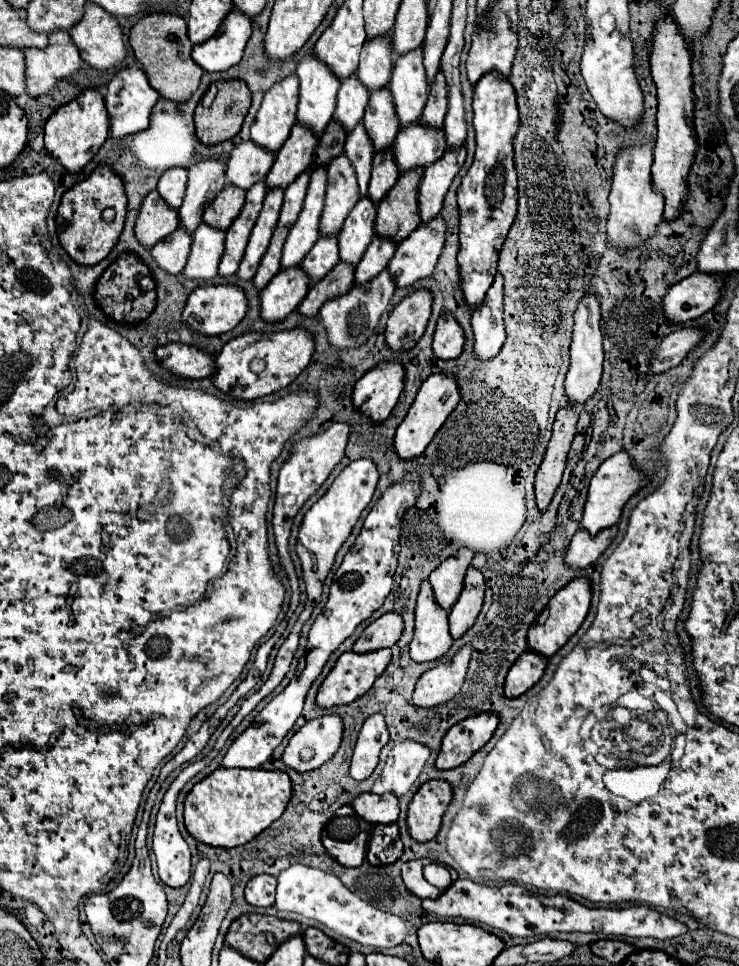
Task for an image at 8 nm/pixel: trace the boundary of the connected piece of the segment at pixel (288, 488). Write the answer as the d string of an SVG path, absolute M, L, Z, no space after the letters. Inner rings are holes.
M344 422L332 424L328 430L322 430L318 436L304 438L300 442L296 442L290 458L284 462L284 466L280 470L272 524L274 524L278 554L282 558L284 570L288 572L288 578L290 578L290 584L292 584L292 592L300 592L300 588L298 588L298 576L294 572L294 564L292 564L292 558L290 558L290 552L288 552L288 538L290 538L290 530L292 530L292 524L294 524L294 516L304 506L304 502L312 494L316 494L316 490L326 482L326 478L336 468L336 464L340 464L340 460L344 458L348 436L350 436L350 426L348 424L344 424Z

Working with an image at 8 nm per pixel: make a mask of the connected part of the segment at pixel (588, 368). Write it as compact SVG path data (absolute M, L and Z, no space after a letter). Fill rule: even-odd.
M592 292L586 298L582 298L582 302L578 304L574 322L576 324L574 324L574 338L570 346L570 370L564 380L564 390L566 390L566 398L570 406L582 406L590 396L594 396L594 392L600 386L602 360L604 360L602 334L600 334L600 308Z

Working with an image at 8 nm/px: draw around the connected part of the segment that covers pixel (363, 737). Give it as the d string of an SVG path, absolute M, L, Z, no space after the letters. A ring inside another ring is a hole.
M372 714L370 718L366 718L354 746L350 764L350 776L354 780L366 780L374 772L374 768L378 766L378 754L386 742L388 742L388 728L384 716Z

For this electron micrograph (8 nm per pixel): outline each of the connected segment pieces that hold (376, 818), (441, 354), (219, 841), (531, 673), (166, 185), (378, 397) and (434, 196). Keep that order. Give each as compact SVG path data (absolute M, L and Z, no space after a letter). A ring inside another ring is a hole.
M360 794L352 802L352 808L370 824L392 824L400 816L400 802L394 794Z
M442 312L432 342L434 354L442 360L450 360L462 352L462 346L464 346L462 326L454 320L454 316L450 316L450 312Z
M218 768L190 790L184 802L184 824L190 836L198 842L236 848L262 830L266 830L274 820L282 816L286 804L292 798L292 780L286 772L280 770L238 770L238 768Z
M526 650L524 654L520 654L506 676L504 694L508 698L522 696L526 690L530 690L542 678L546 664L548 664L548 658L538 654L538 652Z
M170 168L162 174L156 190L172 208L180 208L186 192L186 180L186 168Z
M400 362L376 364L356 382L354 406L374 422L386 420L404 390L404 378L406 368Z
M466 146L458 148L458 152L446 152L442 160L436 160L434 164L430 164L430 168L424 170L418 192L418 208L422 222L428 222L434 216L438 216L442 200L452 184L452 178L462 168L464 158L466 158Z

